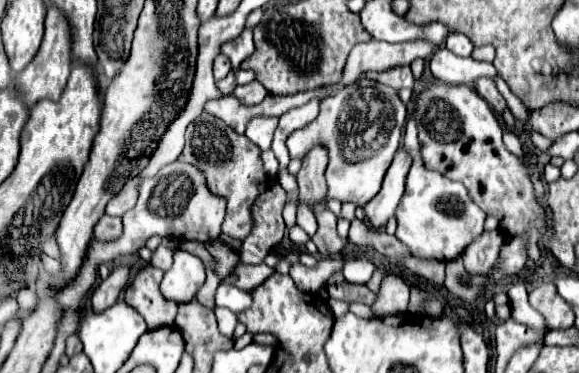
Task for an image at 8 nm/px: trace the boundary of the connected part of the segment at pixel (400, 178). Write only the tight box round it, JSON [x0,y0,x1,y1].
[364,148,410,230]

